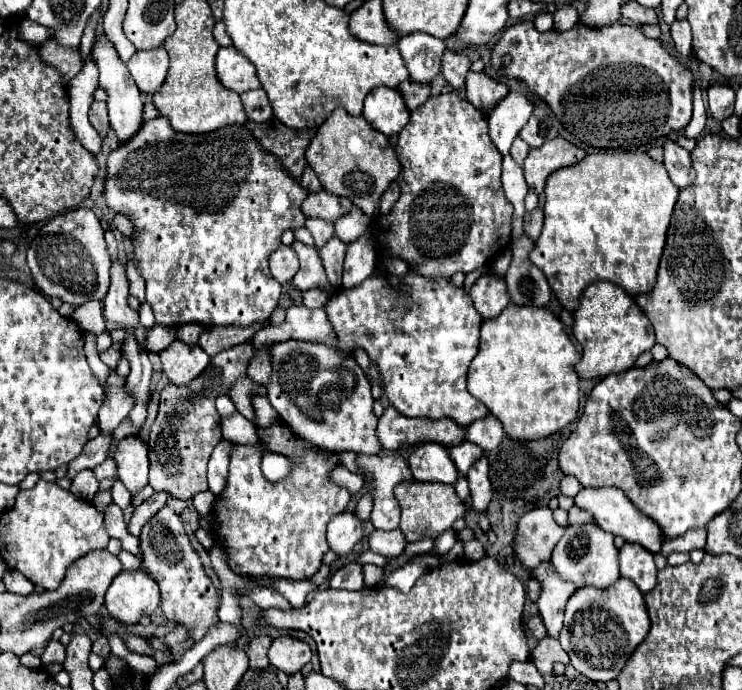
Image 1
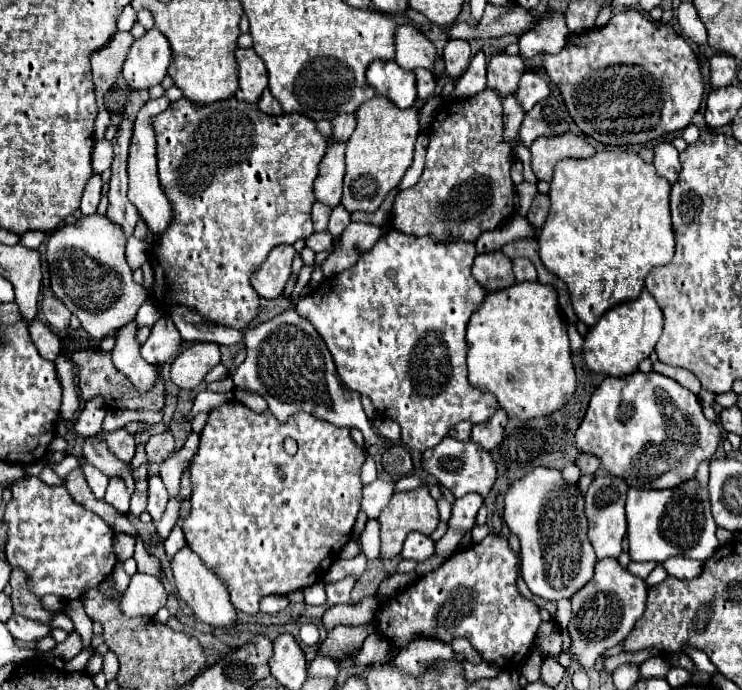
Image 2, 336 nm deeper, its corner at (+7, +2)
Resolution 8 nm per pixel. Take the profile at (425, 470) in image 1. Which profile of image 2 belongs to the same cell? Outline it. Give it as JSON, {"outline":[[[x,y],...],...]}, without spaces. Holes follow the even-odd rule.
{"outline":[[[446,436],[436,448],[428,448],[422,454],[422,470],[426,476],[434,478],[440,486],[448,488],[456,498],[466,496],[468,492],[478,492],[486,496],[496,480],[496,466],[490,458],[490,452],[482,450],[474,442],[458,442]]]}

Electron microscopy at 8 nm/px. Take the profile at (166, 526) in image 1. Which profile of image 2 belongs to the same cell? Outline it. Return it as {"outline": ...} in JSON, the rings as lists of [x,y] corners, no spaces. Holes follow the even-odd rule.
{"outline":[[[150,474],[150,478],[148,478],[148,512],[150,512],[154,524],[164,514],[168,498],[170,496],[162,484],[162,478],[158,474]]]}

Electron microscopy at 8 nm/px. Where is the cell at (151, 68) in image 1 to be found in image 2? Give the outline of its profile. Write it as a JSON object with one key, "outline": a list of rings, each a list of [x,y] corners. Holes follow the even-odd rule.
{"outline":[[[156,28],[148,30],[128,50],[122,76],[132,90],[148,90],[162,82],[172,62],[170,44]]]}

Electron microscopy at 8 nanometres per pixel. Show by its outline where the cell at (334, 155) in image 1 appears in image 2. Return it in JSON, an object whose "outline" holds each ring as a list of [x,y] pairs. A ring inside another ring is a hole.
{"outline":[[[374,96],[372,100],[364,102],[360,110],[354,112],[354,116],[356,116],[356,128],[346,142],[346,176],[344,176],[342,206],[348,212],[356,212],[356,210],[374,212],[384,202],[386,194],[400,184],[404,172],[412,164],[414,142],[418,136],[418,110],[416,108],[400,110],[394,104],[390,104],[384,96]]]}

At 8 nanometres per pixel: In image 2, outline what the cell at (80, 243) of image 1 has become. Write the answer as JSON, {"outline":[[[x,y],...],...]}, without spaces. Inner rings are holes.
{"outline":[[[98,214],[82,216],[48,236],[46,262],[52,292],[68,306],[72,314],[78,316],[82,328],[92,338],[104,338],[126,326],[134,318],[138,306],[148,298],[144,286],[138,286],[132,280],[124,246],[126,238],[122,236],[120,226]]]}

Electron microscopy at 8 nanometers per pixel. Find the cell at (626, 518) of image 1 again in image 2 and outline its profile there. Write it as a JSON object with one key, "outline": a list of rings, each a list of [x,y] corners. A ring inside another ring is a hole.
{"outline":[[[690,480],[674,490],[630,488],[626,494],[626,520],[630,542],[628,554],[634,562],[664,562],[674,556],[704,562],[718,548],[708,490],[702,490],[696,480]]]}

